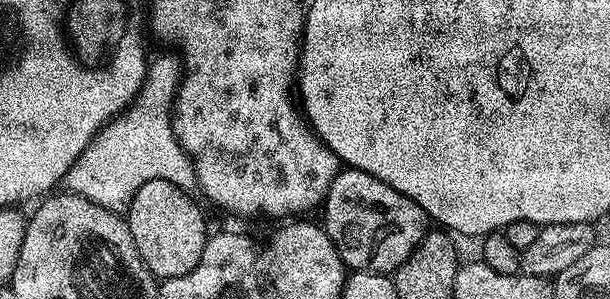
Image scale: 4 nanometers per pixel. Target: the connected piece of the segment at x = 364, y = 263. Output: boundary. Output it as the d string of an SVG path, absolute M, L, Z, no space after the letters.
M344 167L336 174L321 205L322 212L327 237L339 251L339 259L348 269L361 272L394 273L429 231L429 217L413 198L405 198L381 178L356 168Z

